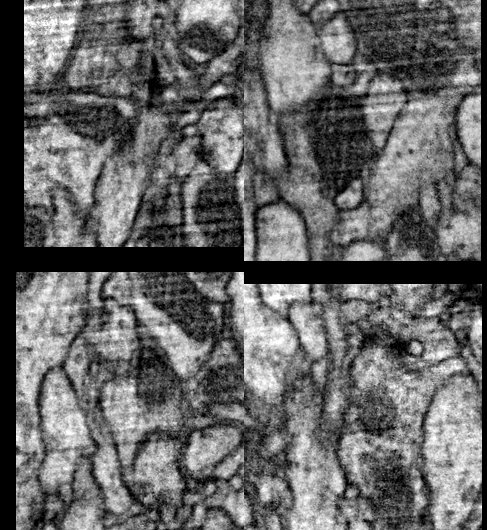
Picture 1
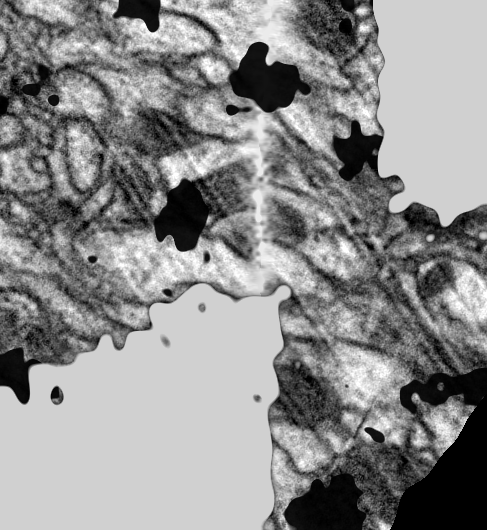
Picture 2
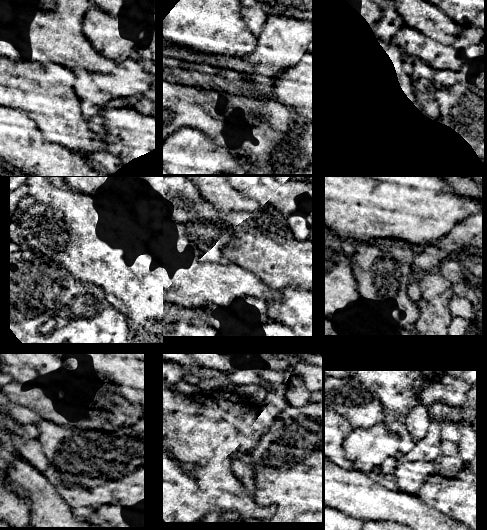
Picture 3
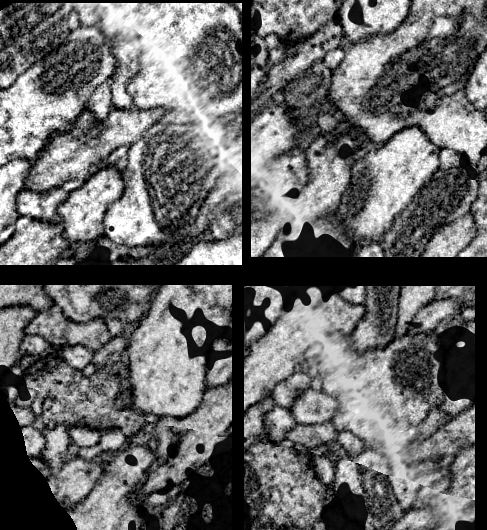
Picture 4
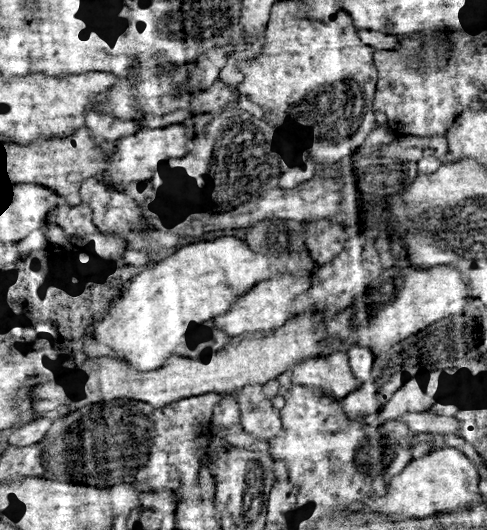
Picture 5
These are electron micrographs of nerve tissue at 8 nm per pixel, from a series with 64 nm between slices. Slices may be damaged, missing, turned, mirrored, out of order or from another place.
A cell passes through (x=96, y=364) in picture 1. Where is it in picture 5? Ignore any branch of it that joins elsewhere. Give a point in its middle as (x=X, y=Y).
(x=105, y=131)

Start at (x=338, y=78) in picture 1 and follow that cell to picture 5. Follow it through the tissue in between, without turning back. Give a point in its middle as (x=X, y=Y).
(x=475, y=308)

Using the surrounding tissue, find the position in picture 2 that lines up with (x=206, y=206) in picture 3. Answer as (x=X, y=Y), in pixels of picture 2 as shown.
(x=304, y=423)

